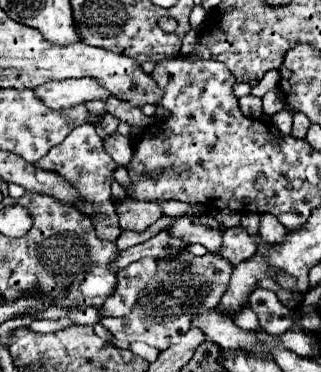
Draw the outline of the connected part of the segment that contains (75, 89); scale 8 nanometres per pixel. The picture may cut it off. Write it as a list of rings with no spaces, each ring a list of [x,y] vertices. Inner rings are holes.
[[[63,80],[63,82],[47,82],[37,86],[35,96],[49,108],[67,108],[85,104],[89,100],[105,100],[111,96],[107,90],[99,88],[93,80]]]

